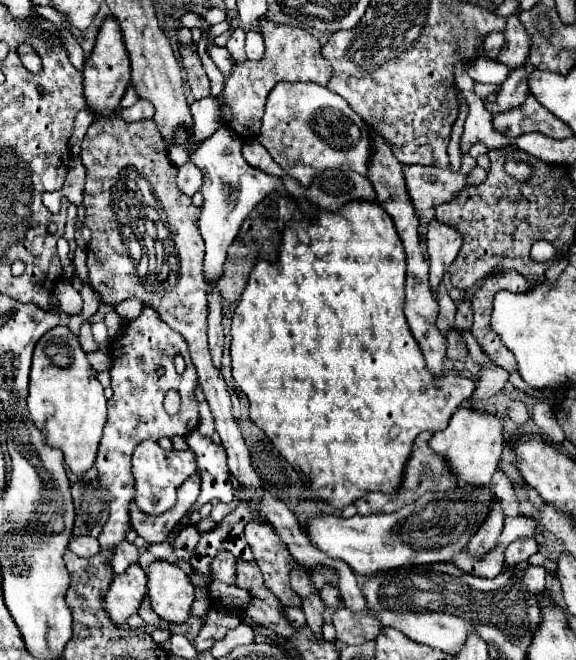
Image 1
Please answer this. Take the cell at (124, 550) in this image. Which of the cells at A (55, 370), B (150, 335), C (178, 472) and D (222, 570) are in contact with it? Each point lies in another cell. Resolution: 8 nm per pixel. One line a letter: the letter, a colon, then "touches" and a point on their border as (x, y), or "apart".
A: apart
B: touches (113, 547)
C: apart
D: apart

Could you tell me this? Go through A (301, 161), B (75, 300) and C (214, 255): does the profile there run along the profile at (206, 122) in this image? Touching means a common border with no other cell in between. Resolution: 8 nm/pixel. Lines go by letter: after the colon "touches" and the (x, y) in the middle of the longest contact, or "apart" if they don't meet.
A: apart
B: apart
C: touches (211, 135)

